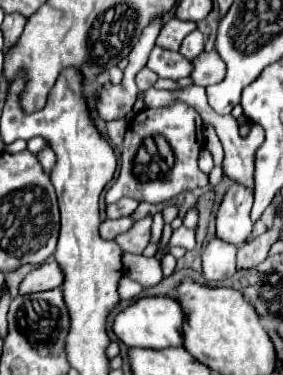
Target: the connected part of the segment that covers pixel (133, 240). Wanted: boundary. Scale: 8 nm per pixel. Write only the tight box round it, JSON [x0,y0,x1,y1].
[113,217,151,255]

